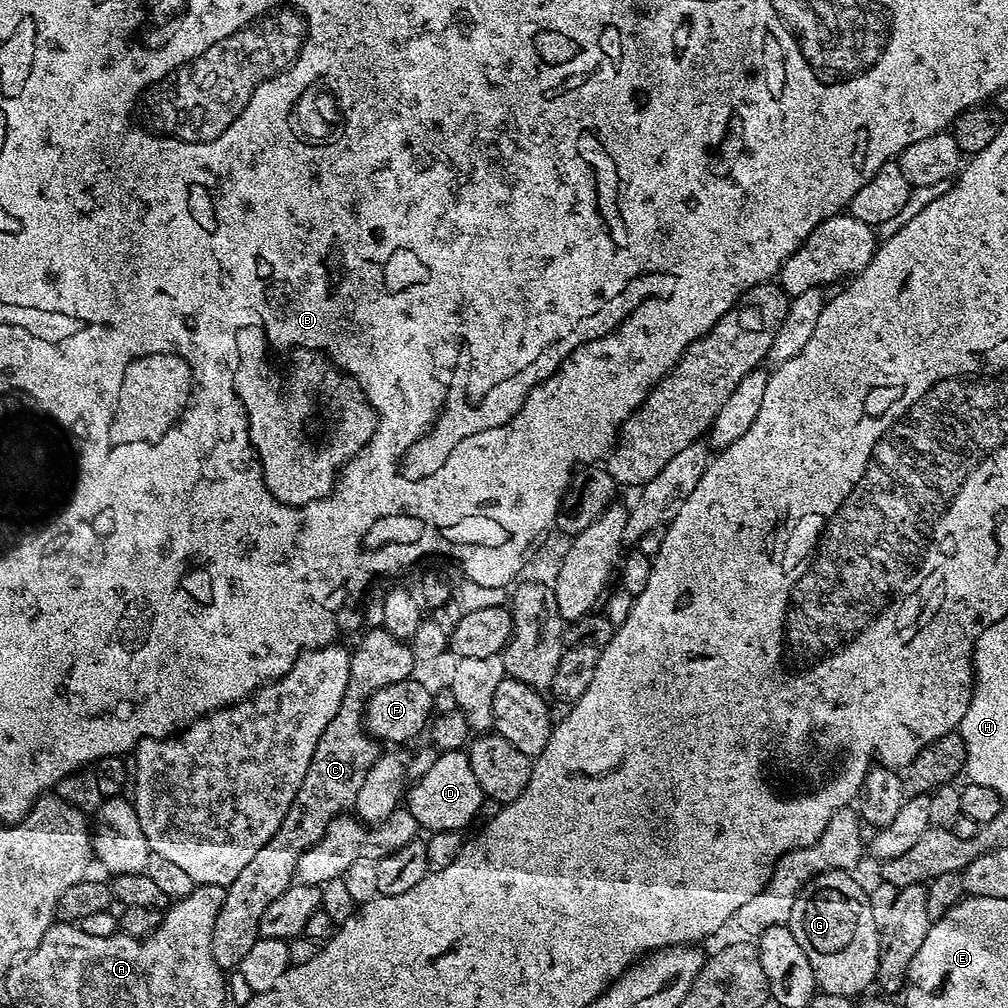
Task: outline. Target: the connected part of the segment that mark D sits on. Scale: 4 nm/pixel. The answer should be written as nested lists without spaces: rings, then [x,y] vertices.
[[[441,751],[426,774],[422,774],[407,789],[406,807],[408,812],[416,819],[421,829],[428,828],[429,833],[433,832],[458,832],[467,829],[467,824],[480,812],[480,807],[486,804],[486,797],[478,786],[478,778],[474,778],[474,770],[470,770],[467,751]]]

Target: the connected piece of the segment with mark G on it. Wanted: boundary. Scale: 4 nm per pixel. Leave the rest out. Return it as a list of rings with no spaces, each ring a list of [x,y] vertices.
[[[819,872],[813,876],[800,890],[800,897],[794,902],[792,916],[788,927],[792,929],[794,938],[798,938],[798,946],[806,950],[806,958],[810,958],[810,970],[814,970],[816,987],[823,994],[835,996],[859,997],[869,991],[868,987],[876,984],[878,974],[878,950],[880,949],[880,929],[878,916],[872,913],[872,904],[864,893],[864,888],[855,880],[852,872]]]

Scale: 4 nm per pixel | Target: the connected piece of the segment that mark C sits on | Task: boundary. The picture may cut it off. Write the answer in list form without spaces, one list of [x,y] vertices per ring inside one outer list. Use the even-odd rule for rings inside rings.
[[[383,626],[370,629],[357,642],[356,649],[351,649],[350,674],[342,704],[334,718],[330,718],[330,726],[326,726],[322,738],[318,738],[318,746],[314,746],[314,758],[310,758],[306,778],[302,778],[302,786],[298,786],[298,794],[294,794],[290,810],[286,810],[270,842],[266,842],[266,846],[250,858],[242,874],[225,887],[222,910],[218,910],[210,942],[214,962],[220,969],[239,969],[242,958],[246,958],[261,939],[260,923],[266,906],[270,906],[270,902],[274,902],[274,898],[278,898],[278,894],[296,880],[300,855],[319,842],[335,816],[355,805],[366,770],[370,770],[370,766],[374,766],[376,759],[382,755],[381,745],[364,727],[364,703],[380,687],[411,677],[413,663],[411,647]]]

